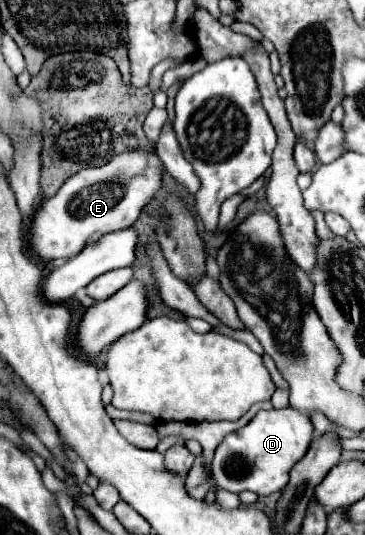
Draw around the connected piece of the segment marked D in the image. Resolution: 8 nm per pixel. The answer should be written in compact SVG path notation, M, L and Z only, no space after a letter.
M287 407L259 411L243 429L229 433L217 447L211 475L213 481L227 491L253 491L257 495L271 495L281 491L289 481L291 467L301 461L313 441L313 425L309 415Z

